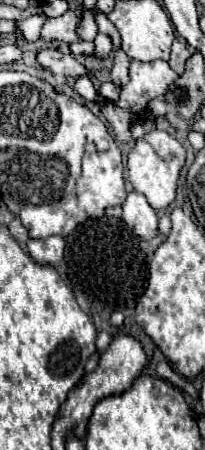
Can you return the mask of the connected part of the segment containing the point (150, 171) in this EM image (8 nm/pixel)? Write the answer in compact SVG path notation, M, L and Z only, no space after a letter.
M154 129L136 141L136 147L128 155L128 181L156 211L164 211L176 197L176 181L184 167L184 159L184 147L166 131Z

